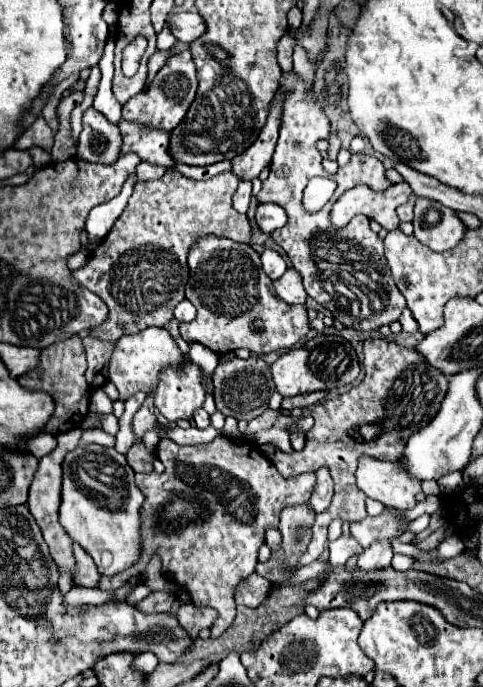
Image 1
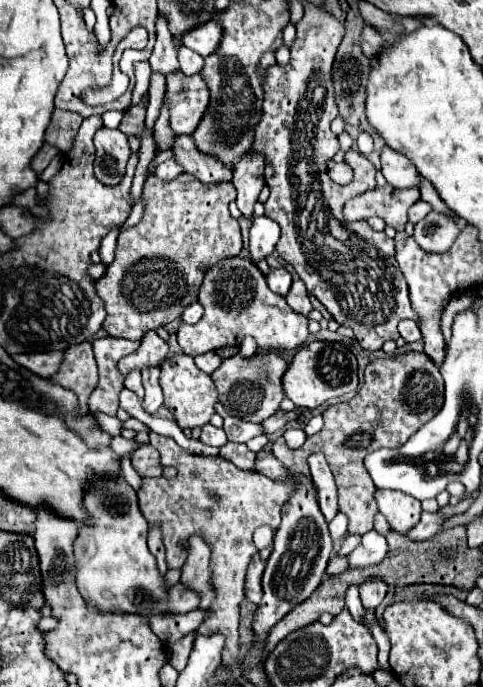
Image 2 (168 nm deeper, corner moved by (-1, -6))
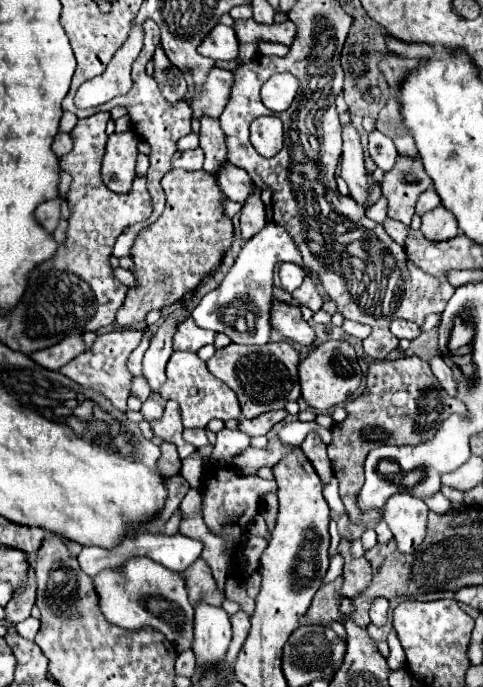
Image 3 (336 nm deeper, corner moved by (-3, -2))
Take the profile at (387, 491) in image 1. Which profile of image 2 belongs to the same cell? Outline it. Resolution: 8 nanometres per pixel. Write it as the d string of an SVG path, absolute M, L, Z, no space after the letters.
M376 490L376 502L380 512L386 516L390 528L398 534L408 534L420 520L420 502L408 494L394 490Z

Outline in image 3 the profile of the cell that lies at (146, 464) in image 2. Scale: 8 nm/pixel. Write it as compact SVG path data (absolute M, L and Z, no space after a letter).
M162 442L160 444L160 460L158 460L158 468L162 476L176 476L180 472L180 458L176 452L176 446L170 442Z

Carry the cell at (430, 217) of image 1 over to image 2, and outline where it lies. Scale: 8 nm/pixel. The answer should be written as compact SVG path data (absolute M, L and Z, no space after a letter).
M430 212L424 220L420 220L414 226L414 240L430 252L444 252L454 244L460 228L454 222L454 218L440 214L440 212Z

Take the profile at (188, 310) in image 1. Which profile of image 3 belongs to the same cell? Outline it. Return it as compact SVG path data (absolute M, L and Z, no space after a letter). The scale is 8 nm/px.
M268 222L256 236L252 236L242 246L234 266L230 268L222 284L214 292L208 292L190 312L190 316L200 328L224 332L236 344L266 344L270 340L270 330L272 330L268 322L270 302L274 300L272 272L278 262L294 262L303 268L307 275L309 274L288 232L274 222Z

